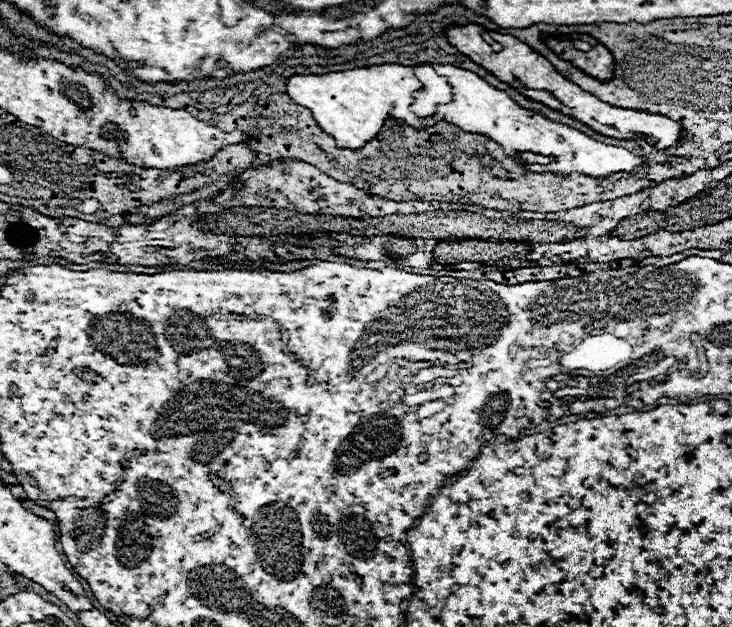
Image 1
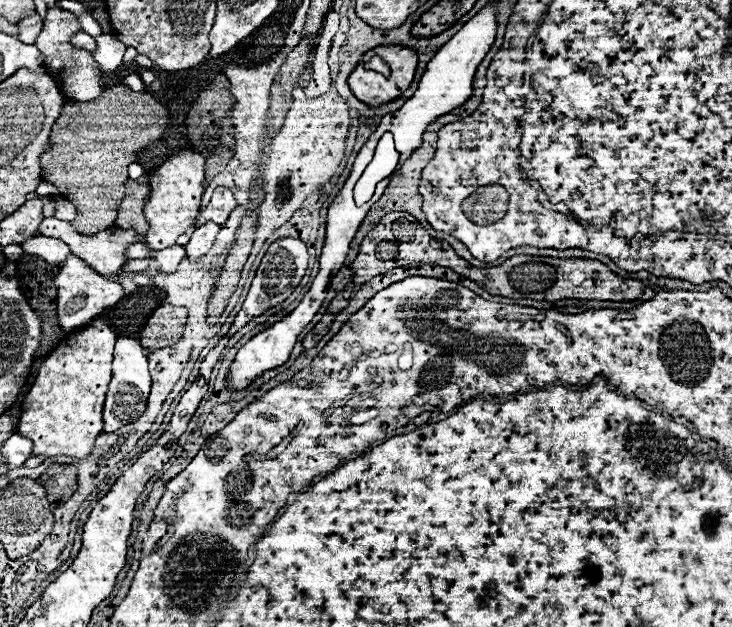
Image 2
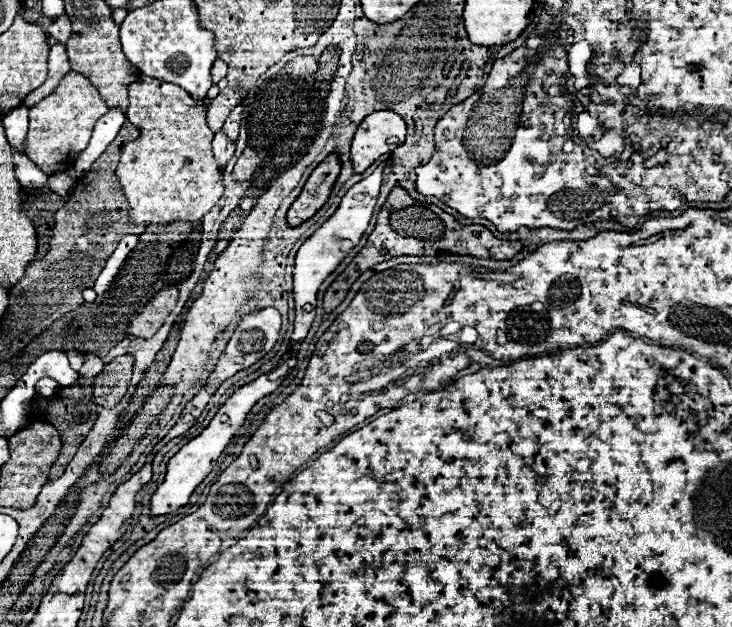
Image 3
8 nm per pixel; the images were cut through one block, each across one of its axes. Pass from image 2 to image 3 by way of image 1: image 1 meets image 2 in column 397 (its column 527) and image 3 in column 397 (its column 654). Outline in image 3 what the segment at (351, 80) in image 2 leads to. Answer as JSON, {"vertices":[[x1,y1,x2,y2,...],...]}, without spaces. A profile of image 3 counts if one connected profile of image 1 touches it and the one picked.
{"vertices":[[378,110,368,114,358,126,350,146,354,174,362,174,378,156,396,150,404,138,406,124,396,112]]}

